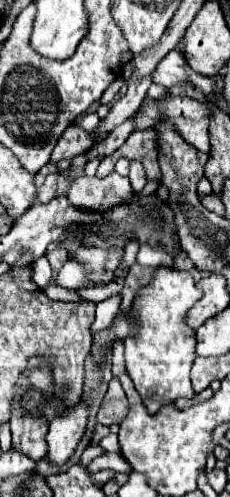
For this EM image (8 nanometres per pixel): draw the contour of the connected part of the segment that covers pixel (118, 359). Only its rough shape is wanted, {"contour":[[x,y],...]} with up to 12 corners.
{"contour":[[117,341],[113,349],[112,375],[126,373],[124,342]]}

